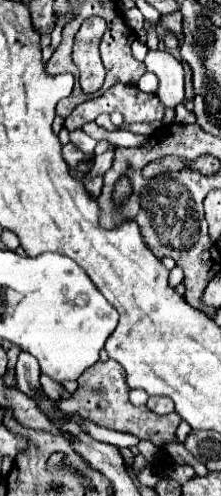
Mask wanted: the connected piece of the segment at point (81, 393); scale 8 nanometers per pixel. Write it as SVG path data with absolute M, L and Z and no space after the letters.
M106 360L106 362L96 362L92 368L88 368L80 378L78 378L78 388L74 394L70 394L68 400L60 400L60 410L68 416L80 416L84 420L90 420L98 426L118 430L118 432L128 432L138 436L140 440L150 440L156 446L162 446L164 442L176 440L176 428L180 424L180 416L176 412L168 416L154 416L146 406L132 406L128 400L128 384L122 372L122 366L116 360Z

